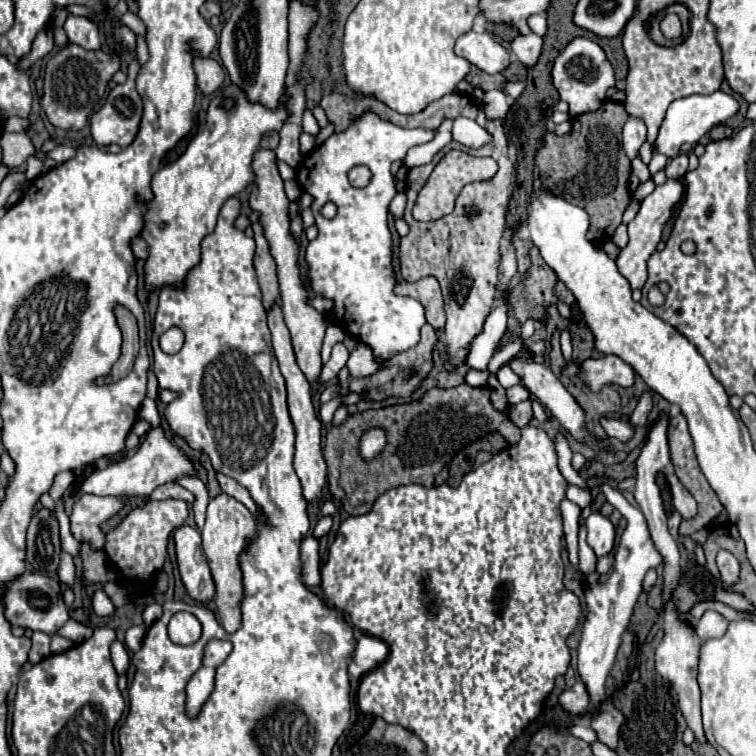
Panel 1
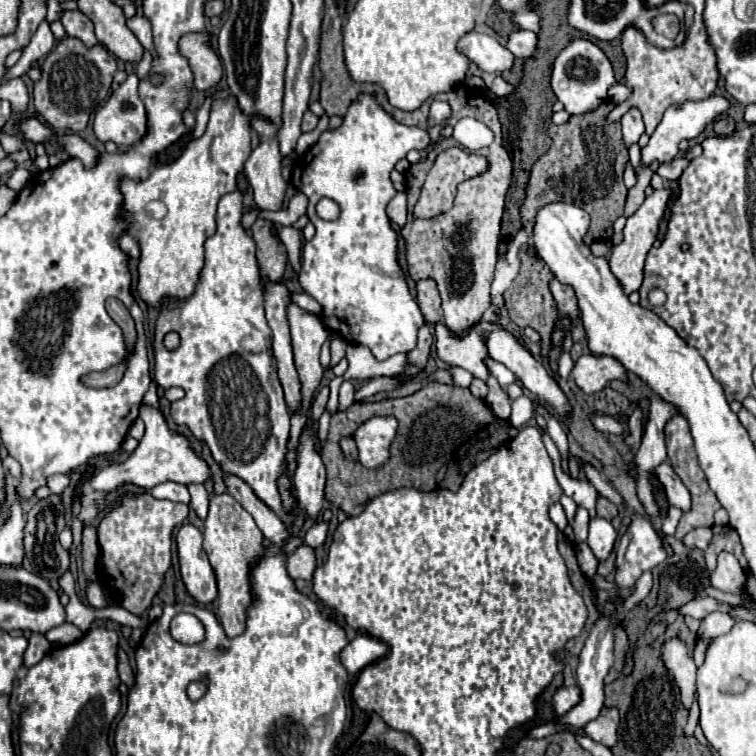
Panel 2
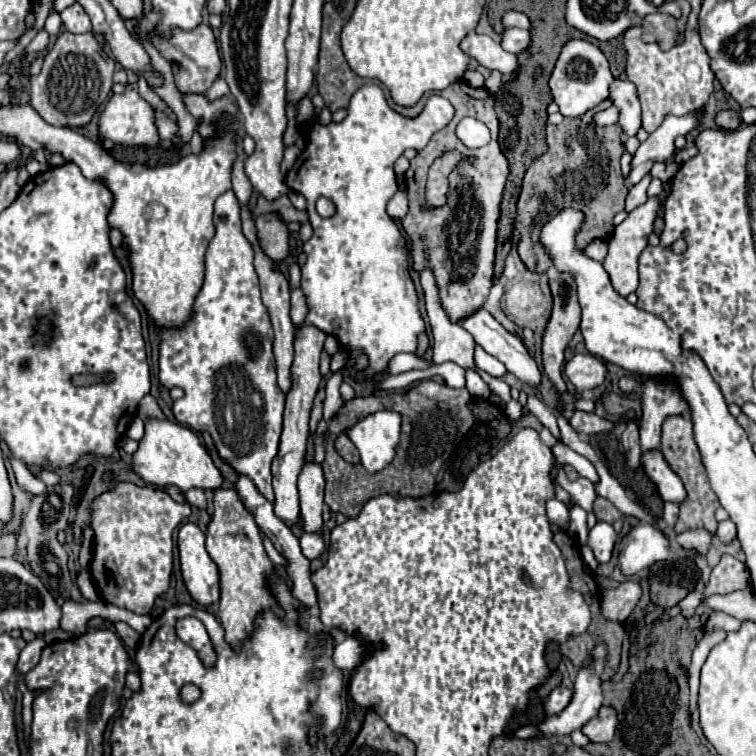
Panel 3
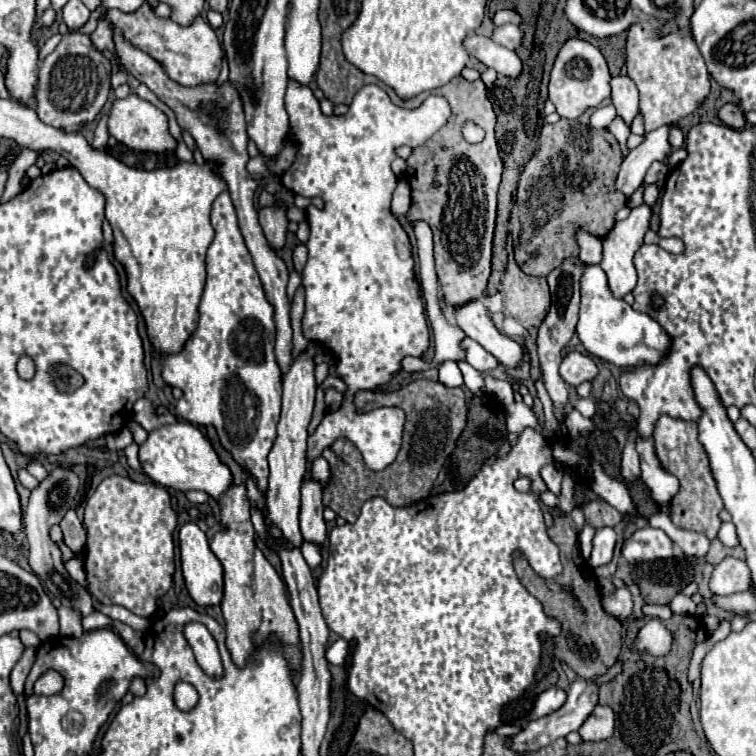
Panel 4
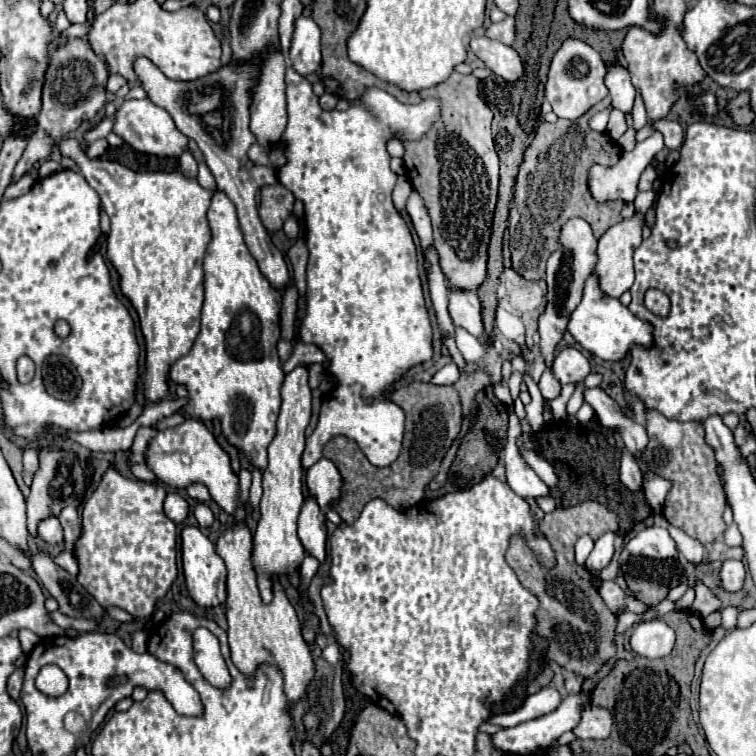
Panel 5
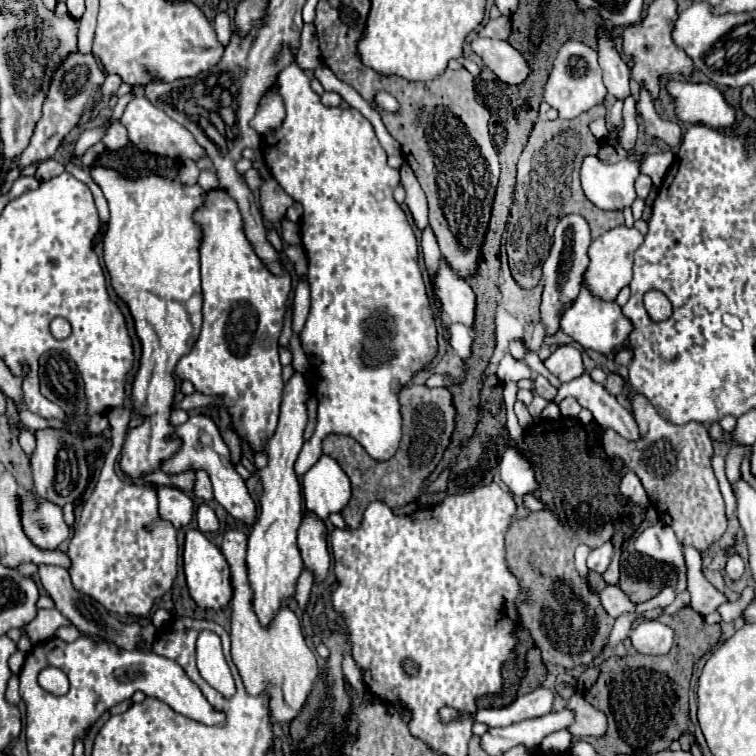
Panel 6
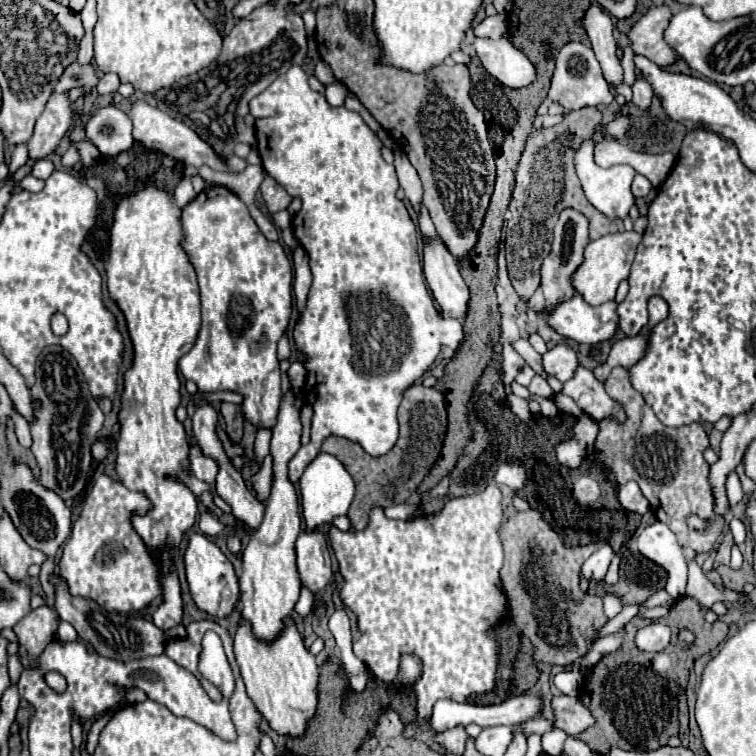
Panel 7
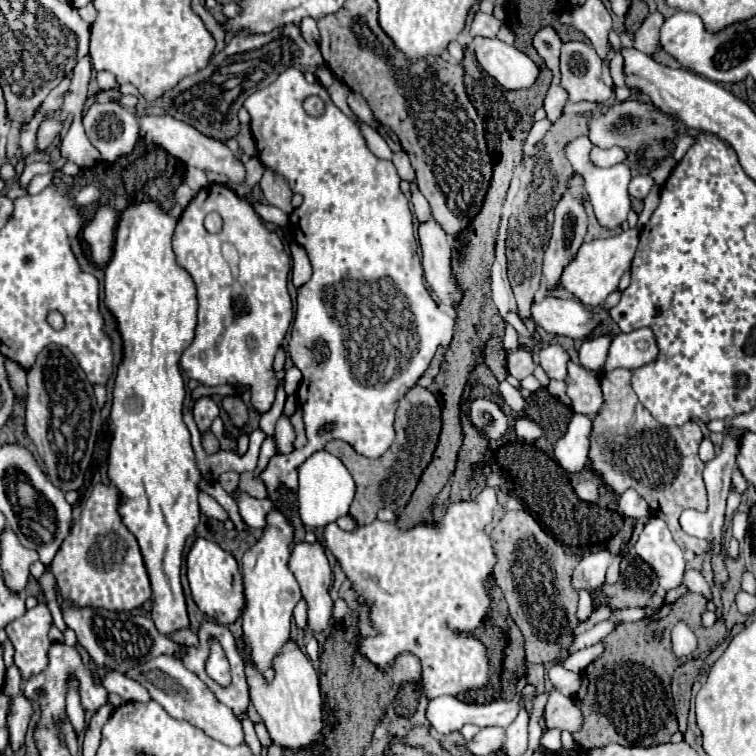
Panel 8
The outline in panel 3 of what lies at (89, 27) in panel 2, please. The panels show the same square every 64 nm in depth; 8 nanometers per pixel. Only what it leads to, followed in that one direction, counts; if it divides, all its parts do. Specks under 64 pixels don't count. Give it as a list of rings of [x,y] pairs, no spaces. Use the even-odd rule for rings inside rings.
[[[72,4],[68,6],[62,14],[62,24],[68,32],[72,34],[84,34],[84,32],[92,32],[92,24],[90,24],[90,16],[84,12],[84,8],[80,8],[80,4]]]

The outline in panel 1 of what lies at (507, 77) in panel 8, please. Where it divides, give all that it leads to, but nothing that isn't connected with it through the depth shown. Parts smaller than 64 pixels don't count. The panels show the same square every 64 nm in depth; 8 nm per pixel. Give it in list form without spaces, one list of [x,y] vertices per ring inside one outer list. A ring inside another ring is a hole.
[[[466,32],[456,40],[454,52],[488,74],[498,74],[510,64],[510,52],[488,32]]]

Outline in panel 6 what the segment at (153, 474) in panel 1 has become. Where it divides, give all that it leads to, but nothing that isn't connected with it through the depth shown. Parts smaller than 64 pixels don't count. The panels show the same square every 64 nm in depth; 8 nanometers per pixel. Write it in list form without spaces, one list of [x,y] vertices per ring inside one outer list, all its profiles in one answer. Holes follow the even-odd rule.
[[[194,414],[188,418],[188,422],[184,422],[182,426],[176,426],[176,436],[182,438],[182,446],[170,460],[166,460],[162,464],[162,470],[164,472],[182,472],[186,468],[192,468],[192,470],[204,468],[210,474],[216,502],[222,504],[228,510],[228,514],[232,514],[236,520],[254,524],[256,516],[258,516],[258,508],[246,488],[244,478],[234,470],[232,460],[230,460],[230,450],[224,444],[214,420],[208,414]]]

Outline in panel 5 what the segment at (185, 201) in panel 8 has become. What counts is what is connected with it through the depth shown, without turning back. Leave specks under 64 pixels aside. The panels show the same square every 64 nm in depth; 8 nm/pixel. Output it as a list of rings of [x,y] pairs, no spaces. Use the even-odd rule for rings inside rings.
[[[184,152],[180,156],[180,170],[188,178],[194,178],[198,174],[198,164],[196,164],[196,160],[194,160],[194,156],[190,152]]]

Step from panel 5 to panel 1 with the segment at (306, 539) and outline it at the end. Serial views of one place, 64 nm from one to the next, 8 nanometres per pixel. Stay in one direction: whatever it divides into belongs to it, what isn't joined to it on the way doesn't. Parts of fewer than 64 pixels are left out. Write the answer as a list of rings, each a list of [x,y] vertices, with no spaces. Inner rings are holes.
[[[280,302],[272,304],[272,308],[268,310],[268,326],[272,332],[272,344],[274,344],[274,354],[276,360],[280,364],[280,372],[286,380],[286,392],[288,392],[288,410],[290,410],[290,418],[294,422],[294,430],[296,430],[296,454],[294,454],[294,470],[296,476],[300,478],[302,484],[302,492],[304,492],[304,500],[308,500],[308,504],[320,504],[322,498],[322,490],[326,486],[326,462],[322,456],[322,442],[320,442],[320,430],[322,430],[322,422],[318,420],[318,412],[312,406],[312,394],[310,394],[310,384],[304,378],[302,370],[296,364],[294,358],[294,350],[290,344],[290,332],[284,324],[284,316],[282,316],[282,308]]]

